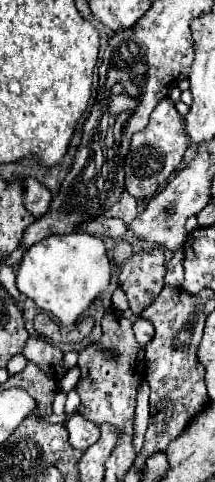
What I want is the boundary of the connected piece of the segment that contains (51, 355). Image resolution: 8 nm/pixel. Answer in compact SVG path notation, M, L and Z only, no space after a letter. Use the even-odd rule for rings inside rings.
M29 337L29 343L25 345L23 355L29 361L37 363L55 383L59 383L65 377L65 373L67 373L67 367L63 365L63 351L57 349L57 347L53 347L47 341Z

